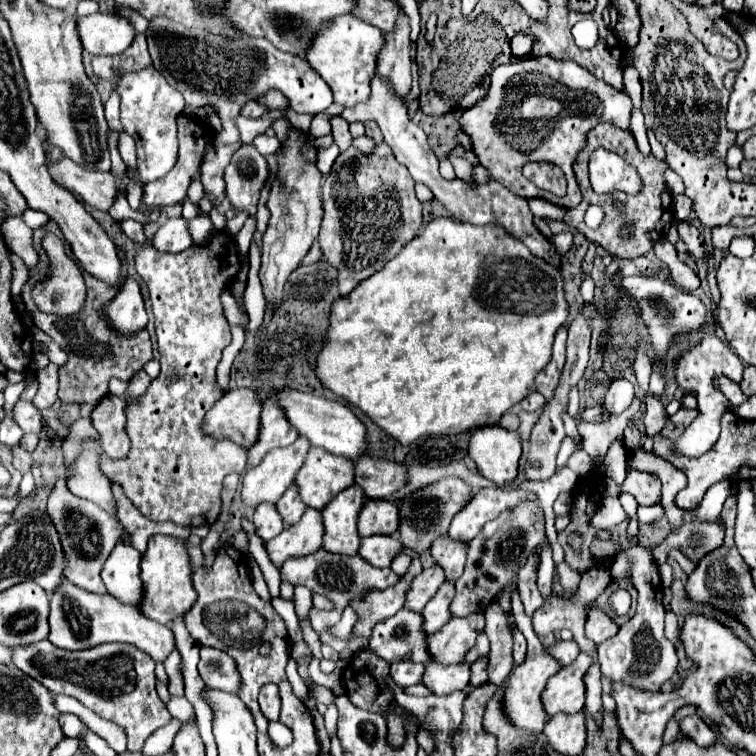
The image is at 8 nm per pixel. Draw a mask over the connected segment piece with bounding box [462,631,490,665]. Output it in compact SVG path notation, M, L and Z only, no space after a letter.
M480 631L480 637L476 639L476 645L466 653L466 657L464 657L462 663L472 665L476 659L480 659L480 657L488 657L488 649L490 649L490 641L488 641L486 633Z

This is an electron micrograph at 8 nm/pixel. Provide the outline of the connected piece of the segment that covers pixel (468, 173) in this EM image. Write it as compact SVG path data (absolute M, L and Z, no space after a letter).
M448 157L450 159L450 163L454 165L454 169L456 169L456 175L462 179L462 181L466 181L466 183L476 183L474 181L474 175L472 175L472 165L464 159L464 157Z

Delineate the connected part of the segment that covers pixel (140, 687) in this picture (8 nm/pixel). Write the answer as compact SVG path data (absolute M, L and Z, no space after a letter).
M50 641L14 647L14 665L40 681L50 693L76 697L100 717L114 721L126 731L128 751L140 751L148 735L170 721L166 705L156 695L154 661L140 649L124 643L106 643L84 651L66 651Z

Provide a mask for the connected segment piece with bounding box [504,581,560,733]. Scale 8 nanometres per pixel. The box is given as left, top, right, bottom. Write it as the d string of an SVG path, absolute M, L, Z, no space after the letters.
M516 581L512 583L512 615L514 615L514 621L516 621L516 627L524 633L524 637L528 639L528 653L526 653L526 659L522 665L514 667L512 673L506 677L504 681L504 713L508 719L512 719L512 725L520 727L520 729L526 729L526 731L532 731L532 733L540 733L544 729L544 705L542 705L542 689L546 687L546 681L560 669L560 663L550 657L544 649L544 645L540 643L540 639L536 637L534 629L532 629L532 623L530 623L530 617L524 613L524 605L518 597L518 589L516 589Z

